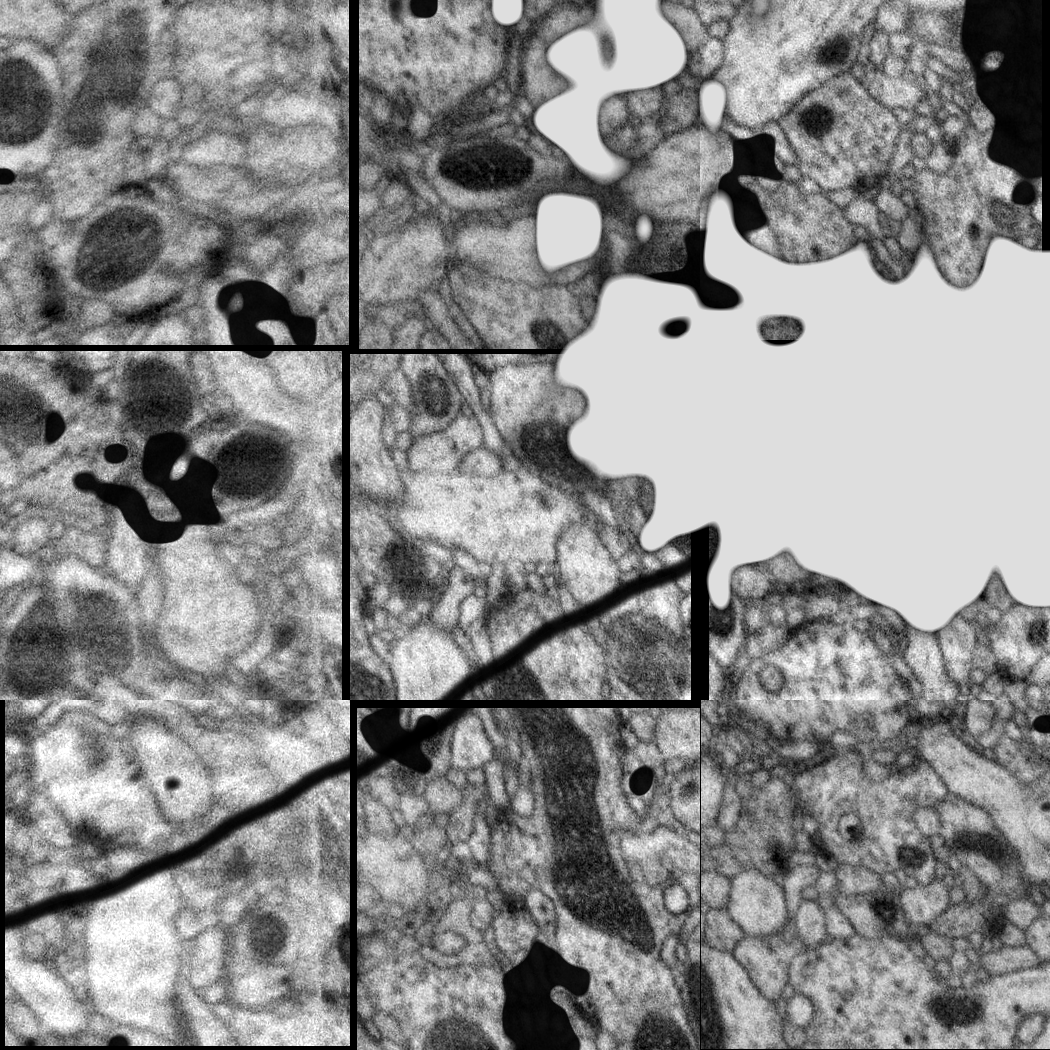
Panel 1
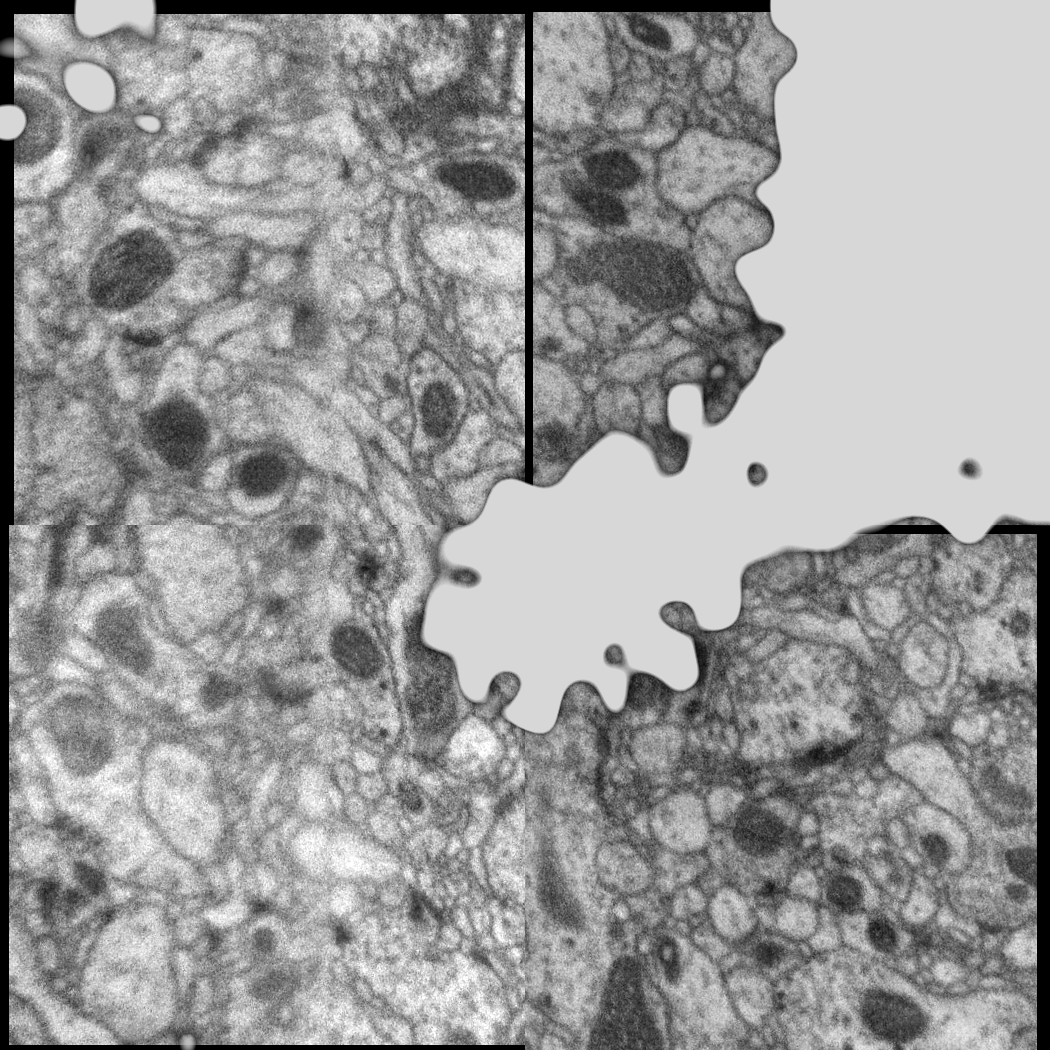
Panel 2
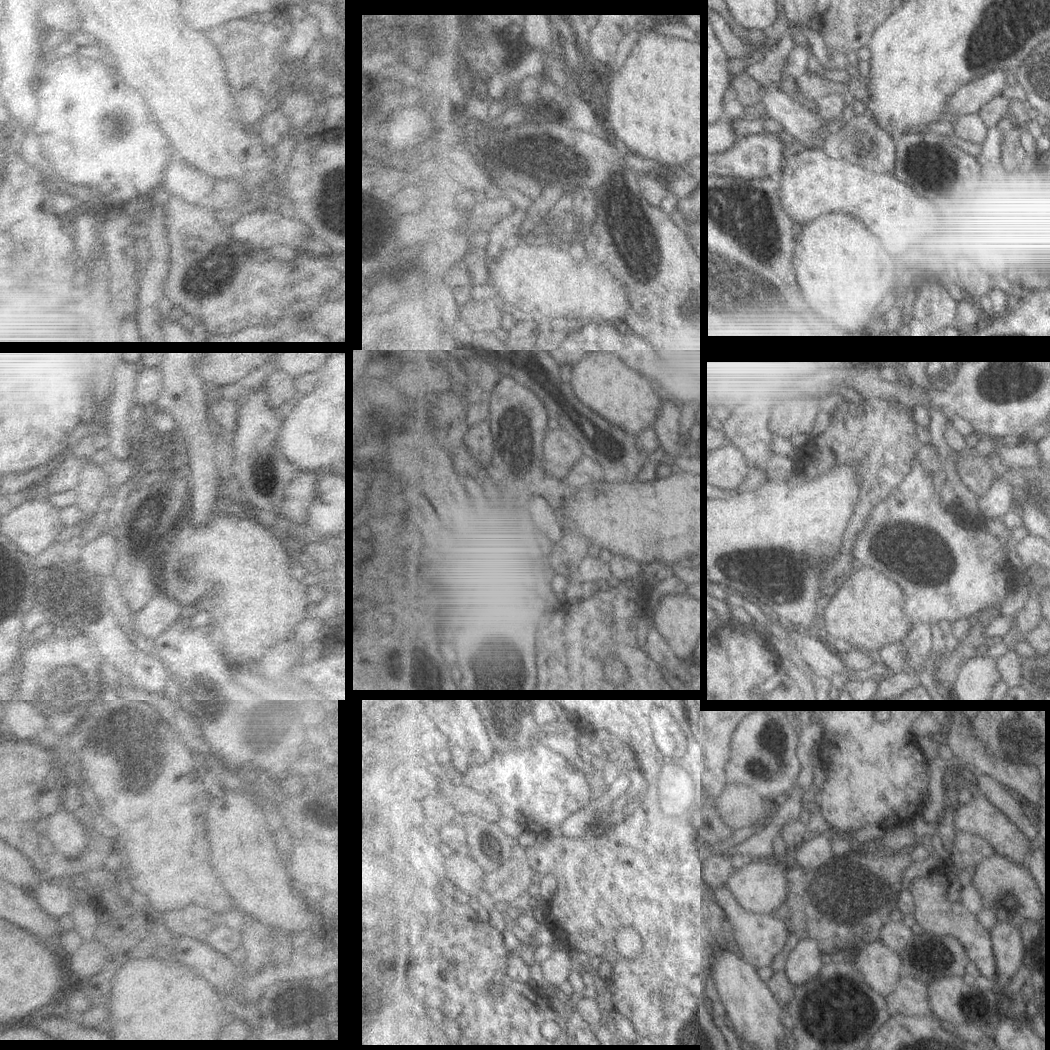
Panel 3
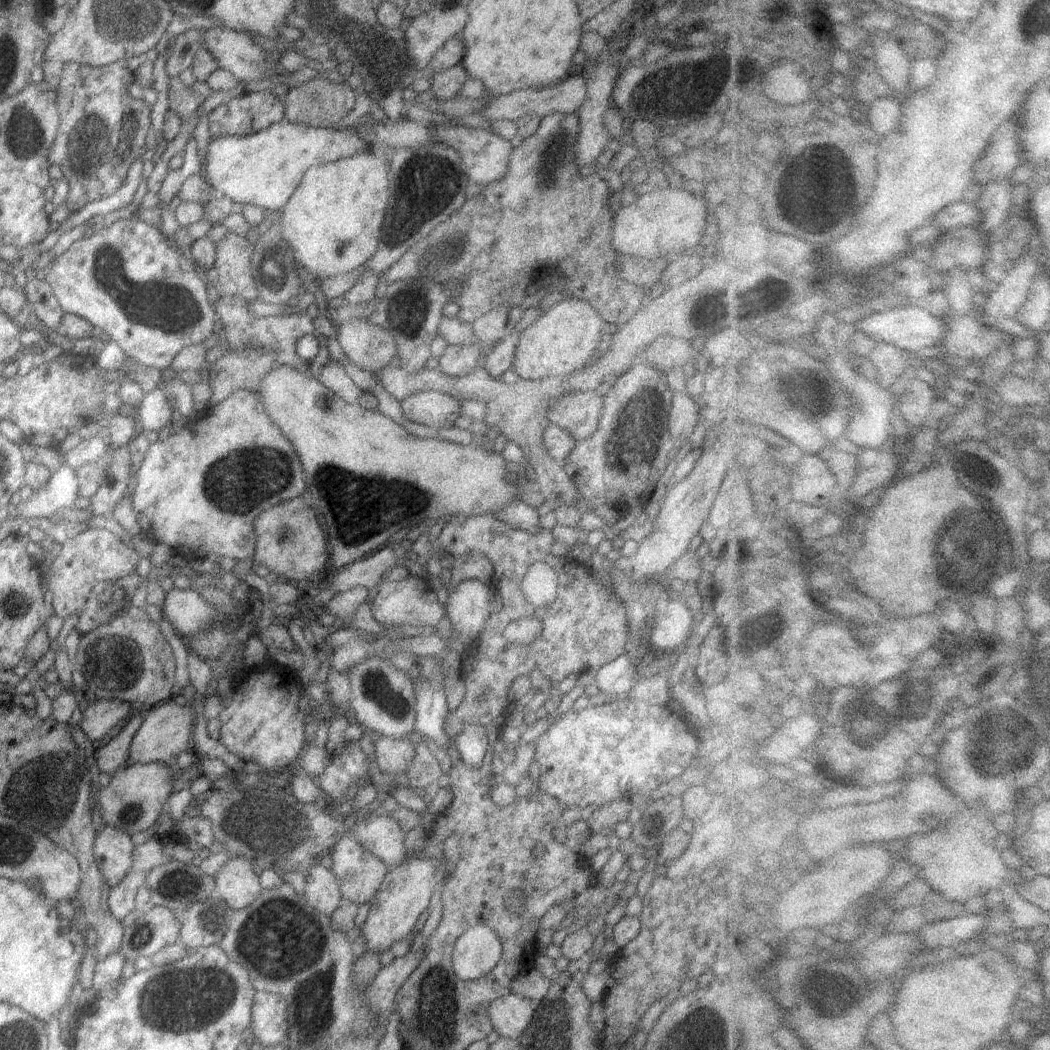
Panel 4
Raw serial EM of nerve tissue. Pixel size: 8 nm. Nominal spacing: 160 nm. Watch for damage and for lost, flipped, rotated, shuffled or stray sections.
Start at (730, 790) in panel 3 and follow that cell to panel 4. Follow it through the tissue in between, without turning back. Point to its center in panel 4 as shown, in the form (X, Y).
(391, 755)

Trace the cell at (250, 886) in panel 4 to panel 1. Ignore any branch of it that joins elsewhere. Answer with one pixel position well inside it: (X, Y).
(811, 917)

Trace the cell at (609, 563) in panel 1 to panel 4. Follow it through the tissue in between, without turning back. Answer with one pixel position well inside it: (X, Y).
(466, 607)

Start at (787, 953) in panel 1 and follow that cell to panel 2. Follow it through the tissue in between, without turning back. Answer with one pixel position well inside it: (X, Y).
(754, 992)

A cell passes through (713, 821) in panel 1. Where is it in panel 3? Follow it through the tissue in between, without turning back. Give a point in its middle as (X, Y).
(761, 887)

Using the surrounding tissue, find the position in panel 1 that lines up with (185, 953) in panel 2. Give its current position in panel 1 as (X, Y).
(173, 938)

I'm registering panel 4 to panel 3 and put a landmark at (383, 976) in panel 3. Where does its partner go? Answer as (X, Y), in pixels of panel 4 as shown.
(749, 950)

